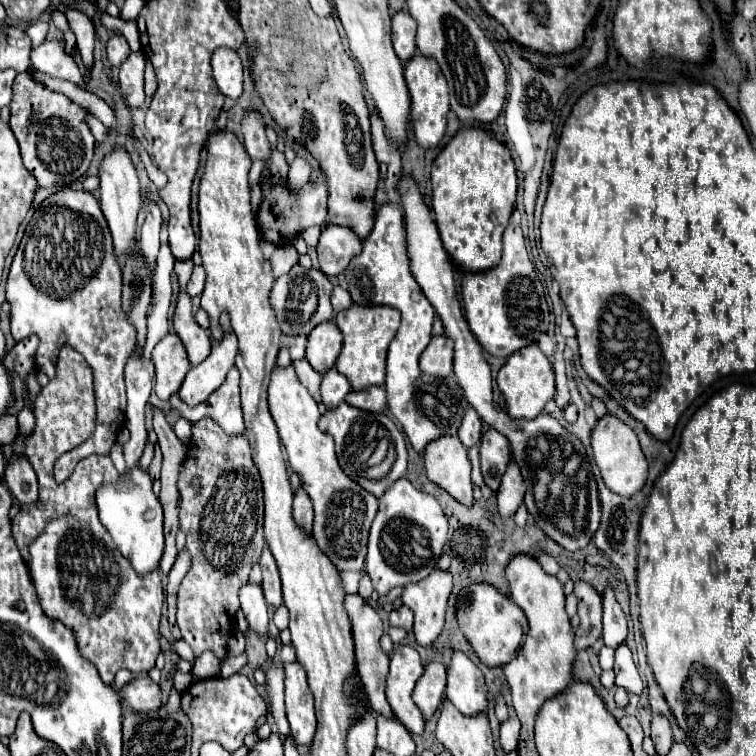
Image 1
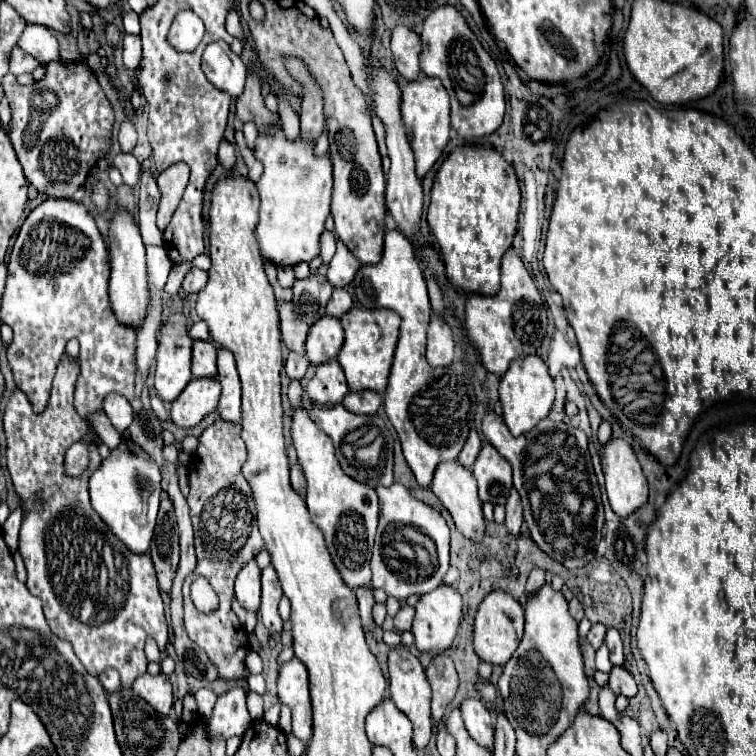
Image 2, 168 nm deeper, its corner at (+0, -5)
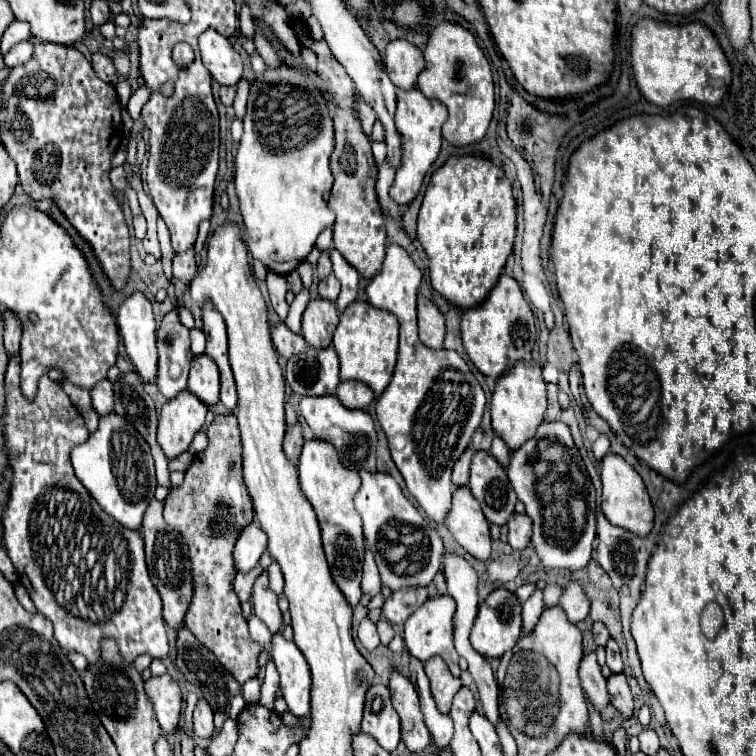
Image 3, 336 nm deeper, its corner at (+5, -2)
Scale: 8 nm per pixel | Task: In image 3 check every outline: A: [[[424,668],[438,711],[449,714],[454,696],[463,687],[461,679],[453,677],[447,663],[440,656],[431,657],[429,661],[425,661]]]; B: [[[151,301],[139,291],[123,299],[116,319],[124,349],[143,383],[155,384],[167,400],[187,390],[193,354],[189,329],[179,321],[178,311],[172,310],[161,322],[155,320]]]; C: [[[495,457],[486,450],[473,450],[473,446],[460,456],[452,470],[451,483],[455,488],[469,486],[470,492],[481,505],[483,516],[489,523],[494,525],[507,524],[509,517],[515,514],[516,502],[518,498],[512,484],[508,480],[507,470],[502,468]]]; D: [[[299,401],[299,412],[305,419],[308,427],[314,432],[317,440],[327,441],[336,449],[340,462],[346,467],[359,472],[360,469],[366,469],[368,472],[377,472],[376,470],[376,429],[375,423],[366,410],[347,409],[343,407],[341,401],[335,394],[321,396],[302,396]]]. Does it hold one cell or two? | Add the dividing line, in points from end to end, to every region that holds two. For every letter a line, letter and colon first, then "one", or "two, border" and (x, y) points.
A: one
B: two, border (158, 323), (155, 333), (158, 353), (156, 382)
C: two, border (475, 450), (472, 454), (469, 468), (469, 485)
D: one

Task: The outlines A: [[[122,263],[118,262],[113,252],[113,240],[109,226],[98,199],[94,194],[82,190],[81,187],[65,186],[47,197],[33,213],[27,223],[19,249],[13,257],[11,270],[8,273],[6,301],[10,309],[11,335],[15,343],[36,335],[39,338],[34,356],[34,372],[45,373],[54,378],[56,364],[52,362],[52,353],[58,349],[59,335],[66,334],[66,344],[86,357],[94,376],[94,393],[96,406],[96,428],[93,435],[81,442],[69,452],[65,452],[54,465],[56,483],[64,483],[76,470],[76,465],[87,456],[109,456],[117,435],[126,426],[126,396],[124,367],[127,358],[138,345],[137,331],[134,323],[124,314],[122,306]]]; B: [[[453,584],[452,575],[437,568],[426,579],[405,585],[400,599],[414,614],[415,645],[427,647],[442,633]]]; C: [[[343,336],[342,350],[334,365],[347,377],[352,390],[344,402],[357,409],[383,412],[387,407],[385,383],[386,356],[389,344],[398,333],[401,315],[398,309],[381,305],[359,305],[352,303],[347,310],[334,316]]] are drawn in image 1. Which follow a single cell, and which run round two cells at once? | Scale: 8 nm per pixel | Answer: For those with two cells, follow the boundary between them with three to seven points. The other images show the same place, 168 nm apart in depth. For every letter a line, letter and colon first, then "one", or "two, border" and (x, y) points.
A: one
B: one
C: two, border (382, 386), (371, 385), (366, 388), (352, 390)

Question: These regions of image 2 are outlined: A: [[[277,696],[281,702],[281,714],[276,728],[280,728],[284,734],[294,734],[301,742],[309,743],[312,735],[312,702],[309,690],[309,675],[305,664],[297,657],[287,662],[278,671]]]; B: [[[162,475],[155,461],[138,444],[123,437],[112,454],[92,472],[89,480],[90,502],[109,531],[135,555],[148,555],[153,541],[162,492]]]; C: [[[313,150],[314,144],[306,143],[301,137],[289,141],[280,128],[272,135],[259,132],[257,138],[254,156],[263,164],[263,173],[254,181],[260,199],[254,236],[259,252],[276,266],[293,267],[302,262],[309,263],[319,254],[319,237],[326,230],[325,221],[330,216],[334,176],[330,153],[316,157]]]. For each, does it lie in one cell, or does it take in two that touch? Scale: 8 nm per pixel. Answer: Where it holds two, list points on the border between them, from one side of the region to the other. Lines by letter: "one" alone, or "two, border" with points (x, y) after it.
A: two, border (281, 705), (285, 704), (289, 709), (292, 732)
B: one
C: one

